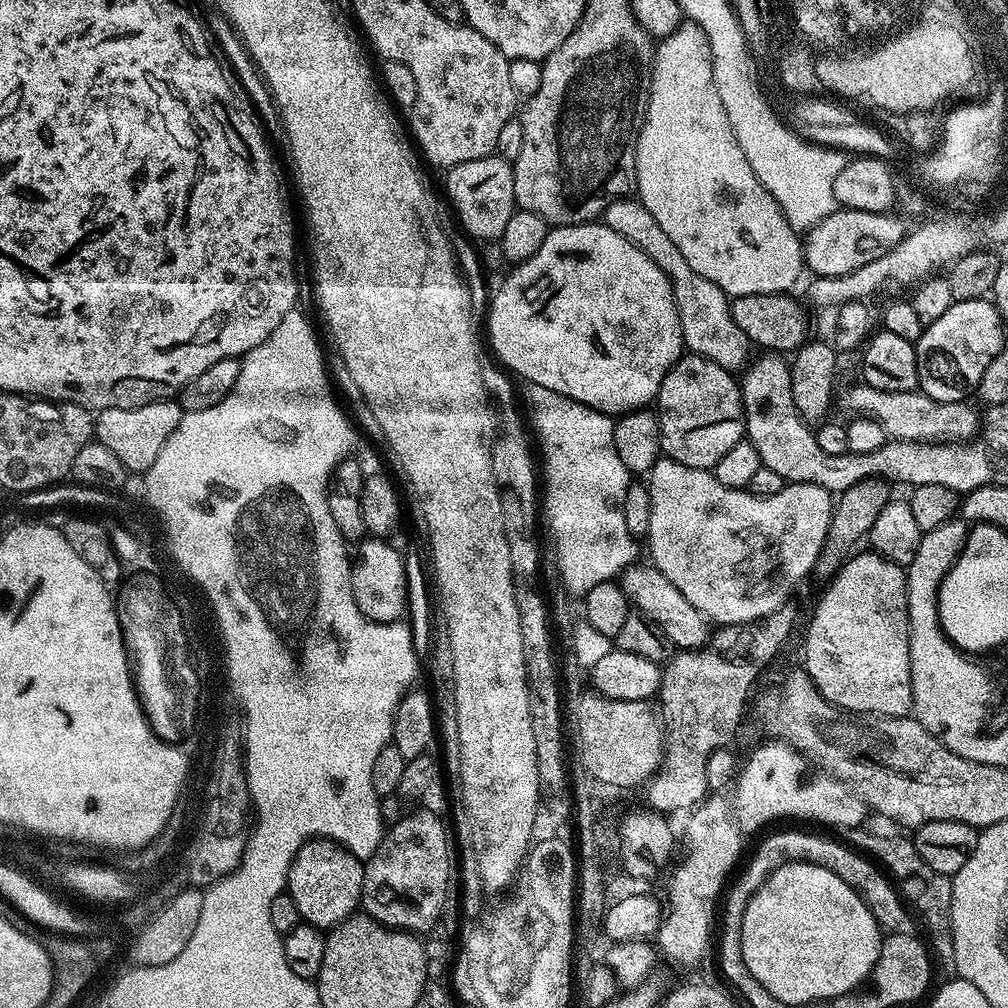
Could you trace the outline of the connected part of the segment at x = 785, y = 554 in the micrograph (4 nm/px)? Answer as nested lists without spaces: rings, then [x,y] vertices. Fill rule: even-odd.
[[[667,458],[660,459],[651,472],[647,473],[646,483],[650,490],[650,530],[646,537],[646,543],[648,543],[649,550],[652,551],[651,563],[690,602],[690,606],[694,606],[703,616],[708,617],[709,621],[723,626],[726,624],[745,624],[766,618],[770,614],[774,614],[774,610],[778,610],[783,604],[789,603],[793,599],[792,591],[807,576],[813,575],[820,552],[824,549],[824,543],[827,542],[834,503],[833,493],[826,491],[822,486],[785,483],[782,491],[774,494],[774,498],[758,498],[746,490],[722,486],[722,482],[718,482],[716,475],[707,468],[682,466]]]

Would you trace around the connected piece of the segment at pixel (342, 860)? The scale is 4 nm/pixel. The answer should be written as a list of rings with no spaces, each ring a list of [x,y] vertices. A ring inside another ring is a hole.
[[[307,840],[288,871],[287,895],[294,898],[301,921],[313,928],[331,930],[361,907],[364,864],[334,840]]]

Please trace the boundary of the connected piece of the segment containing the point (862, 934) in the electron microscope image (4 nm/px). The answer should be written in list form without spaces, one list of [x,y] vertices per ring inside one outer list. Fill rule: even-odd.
[[[797,862],[794,864],[784,864],[778,870],[771,872],[764,885],[750,898],[750,902],[744,911],[742,926],[740,927],[740,953],[744,959],[744,965],[750,970],[750,974],[754,974],[754,978],[758,978],[761,986],[770,994],[774,994],[774,998],[778,998],[790,1006],[808,1003],[808,1005],[811,1005],[815,1001],[829,1000],[861,987],[872,972],[874,962],[878,962],[881,939],[882,929],[872,916],[872,911],[862,902],[862,898],[849,884],[842,882],[842,878],[838,878],[838,874],[834,874],[822,866]]]

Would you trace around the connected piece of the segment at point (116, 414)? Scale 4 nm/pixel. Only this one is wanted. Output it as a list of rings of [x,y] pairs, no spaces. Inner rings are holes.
[[[175,399],[155,400],[146,406],[137,408],[107,408],[94,416],[94,436],[129,473],[147,473],[150,466],[158,458],[162,446],[166,446],[166,438],[174,434],[180,419],[185,411]]]

